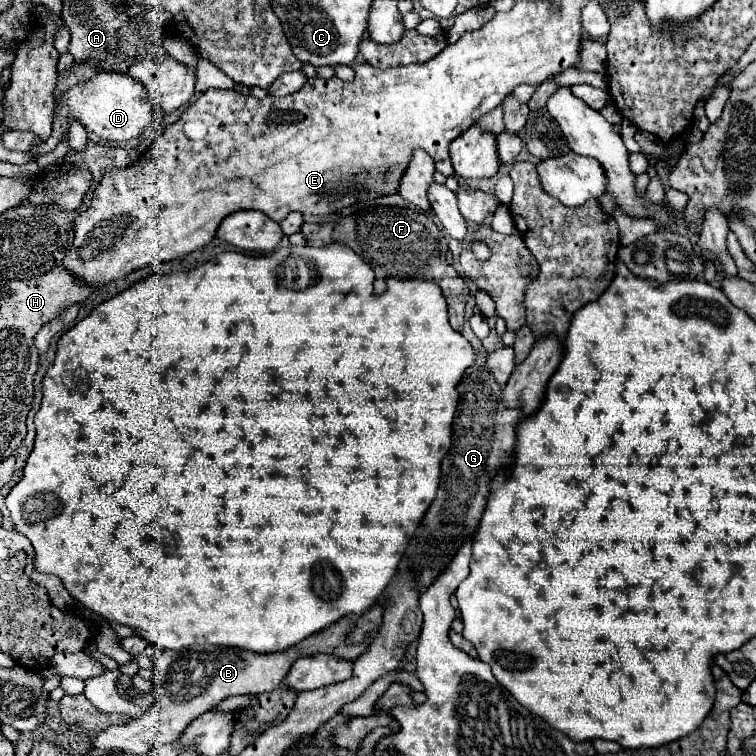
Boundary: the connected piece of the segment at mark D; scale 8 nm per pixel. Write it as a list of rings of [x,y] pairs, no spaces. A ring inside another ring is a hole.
[[[95,73],[89,81],[75,85],[61,97],[61,103],[55,107],[55,123],[49,141],[41,147],[39,155],[55,149],[61,133],[67,133],[69,117],[77,117],[87,129],[109,141],[129,141],[139,137],[155,121],[155,105],[147,95],[147,87],[127,73]]]

